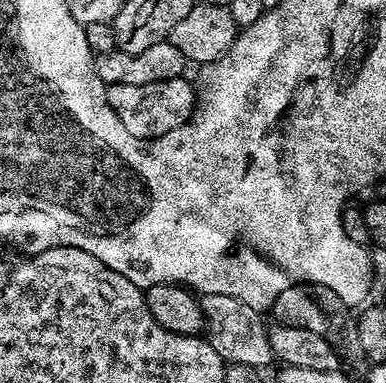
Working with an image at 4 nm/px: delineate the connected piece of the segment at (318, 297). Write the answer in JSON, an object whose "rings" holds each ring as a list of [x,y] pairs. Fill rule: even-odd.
{"rings":[[[296,283],[291,289],[283,289],[279,297],[275,297],[271,308],[276,322],[283,327],[298,327],[307,329],[307,333],[315,333],[323,337],[331,349],[340,353],[342,360],[365,359],[363,341],[359,341],[359,329],[354,312],[343,301],[339,301],[336,293],[331,293],[327,285],[315,285],[314,283]]]}

